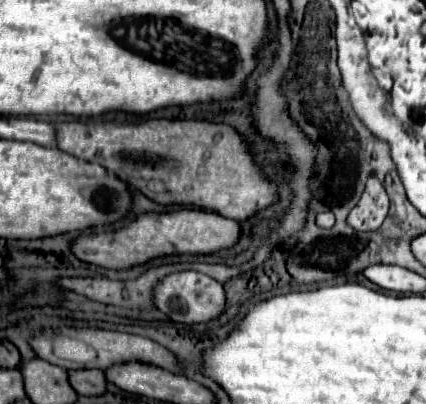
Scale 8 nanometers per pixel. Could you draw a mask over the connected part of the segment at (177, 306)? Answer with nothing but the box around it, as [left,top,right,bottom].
[153,270,225,324]

